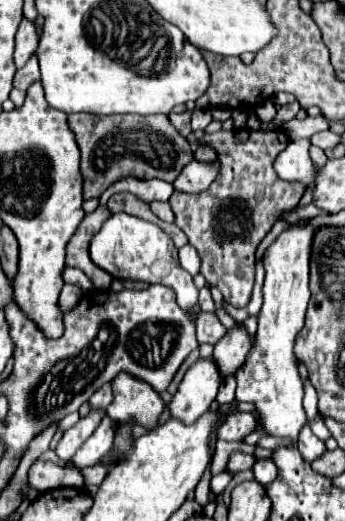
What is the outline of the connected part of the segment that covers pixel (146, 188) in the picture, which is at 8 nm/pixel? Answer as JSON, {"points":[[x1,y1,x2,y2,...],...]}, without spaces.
{"points":[[124,178,120,182,116,182,114,186,110,186,106,192,100,196,99,206,105,205,110,196,114,192,132,192,134,196,138,196,140,200,144,200,146,204,154,202,154,200,162,200,168,202,170,196,174,194,174,186,164,182,164,180,136,180,136,178]]}

